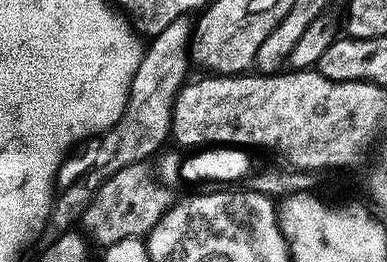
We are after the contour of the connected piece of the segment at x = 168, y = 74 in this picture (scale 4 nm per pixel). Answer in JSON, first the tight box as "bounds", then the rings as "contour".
{"bounds":[83,19,192,188],"contour":[[[180,19],[170,24],[170,27],[164,28],[162,32],[151,37],[149,48],[141,53],[138,71],[134,74],[134,80],[128,85],[128,103],[122,112],[122,116],[106,133],[103,135],[102,141],[108,150],[112,150],[112,155],[105,162],[100,162],[96,167],[85,169],[83,174],[86,175],[94,186],[102,188],[102,184],[106,180],[110,180],[110,176],[114,172],[118,172],[122,168],[126,168],[135,162],[148,162],[151,154],[159,148],[165,141],[170,138],[170,129],[172,126],[172,103],[177,94],[180,92],[181,86],[187,79],[186,70],[190,67],[190,39],[192,26],[187,19]]]}

